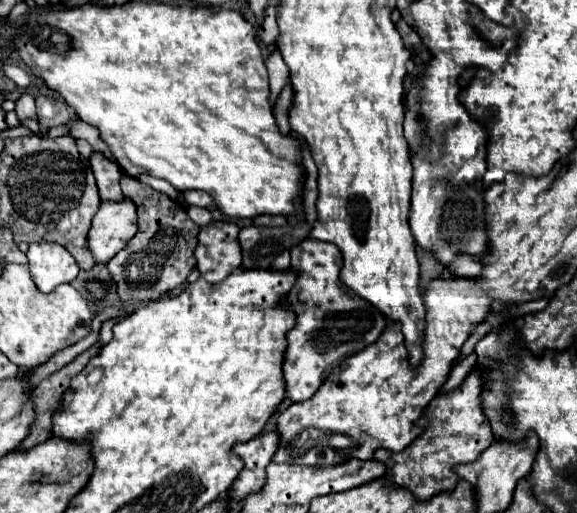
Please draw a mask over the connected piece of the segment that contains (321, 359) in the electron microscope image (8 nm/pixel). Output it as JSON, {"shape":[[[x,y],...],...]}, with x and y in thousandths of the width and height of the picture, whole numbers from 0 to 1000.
{"shape":[[[530,466],[506,481],[506,517],[516,536],[499,575],[489,583],[489,598],[510,610],[513,634],[496,649],[496,692],[489,731],[496,743],[496,778],[506,786],[537,778],[562,747],[565,731],[593,708],[593,700],[645,673],[669,641],[669,618],[641,598],[631,583],[607,571],[607,563],[586,544],[593,520],[593,493],[575,474]]]}

